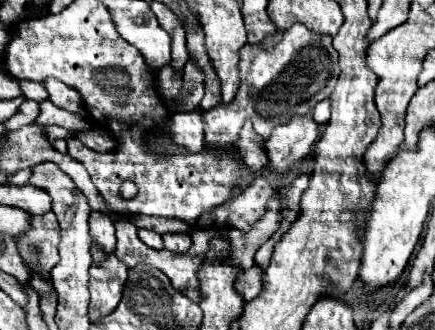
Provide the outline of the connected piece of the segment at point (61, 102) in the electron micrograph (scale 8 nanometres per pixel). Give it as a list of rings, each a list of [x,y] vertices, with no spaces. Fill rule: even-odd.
[[[54,78],[46,80],[44,88],[48,92],[48,100],[54,106],[58,106],[62,110],[68,110],[72,114],[80,114],[82,112],[82,98],[80,98],[80,94],[76,90],[68,88],[66,84],[62,84],[60,80],[54,80]]]

